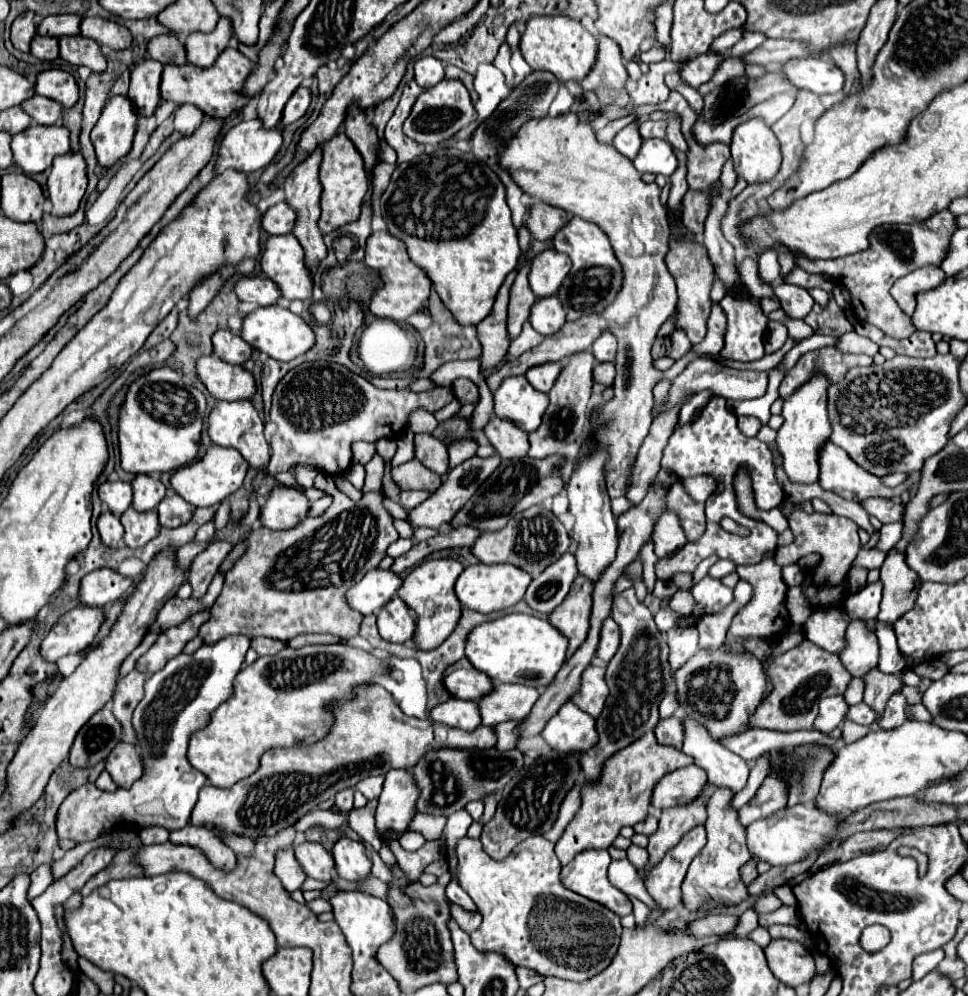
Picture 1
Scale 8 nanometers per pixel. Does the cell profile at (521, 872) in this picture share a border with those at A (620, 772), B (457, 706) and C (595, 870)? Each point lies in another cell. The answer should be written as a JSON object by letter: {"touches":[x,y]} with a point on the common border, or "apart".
{"A":{"touches":[556,855]},"B":"apart","C":{"touches":[586,897]}}

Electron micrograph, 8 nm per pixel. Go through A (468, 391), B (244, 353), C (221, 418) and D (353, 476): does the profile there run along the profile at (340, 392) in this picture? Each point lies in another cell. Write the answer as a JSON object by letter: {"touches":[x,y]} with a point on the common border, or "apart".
{"A":{"touches":[453,391]},"B":"apart","C":{"touches":[268,462]},"D":{"touches":[346,468]}}

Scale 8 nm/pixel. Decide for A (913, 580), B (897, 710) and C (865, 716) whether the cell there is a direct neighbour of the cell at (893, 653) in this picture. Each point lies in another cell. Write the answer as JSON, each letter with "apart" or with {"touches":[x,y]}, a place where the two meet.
{"A":{"touches":[885,624]},"B":"apart","C":"apart"}

